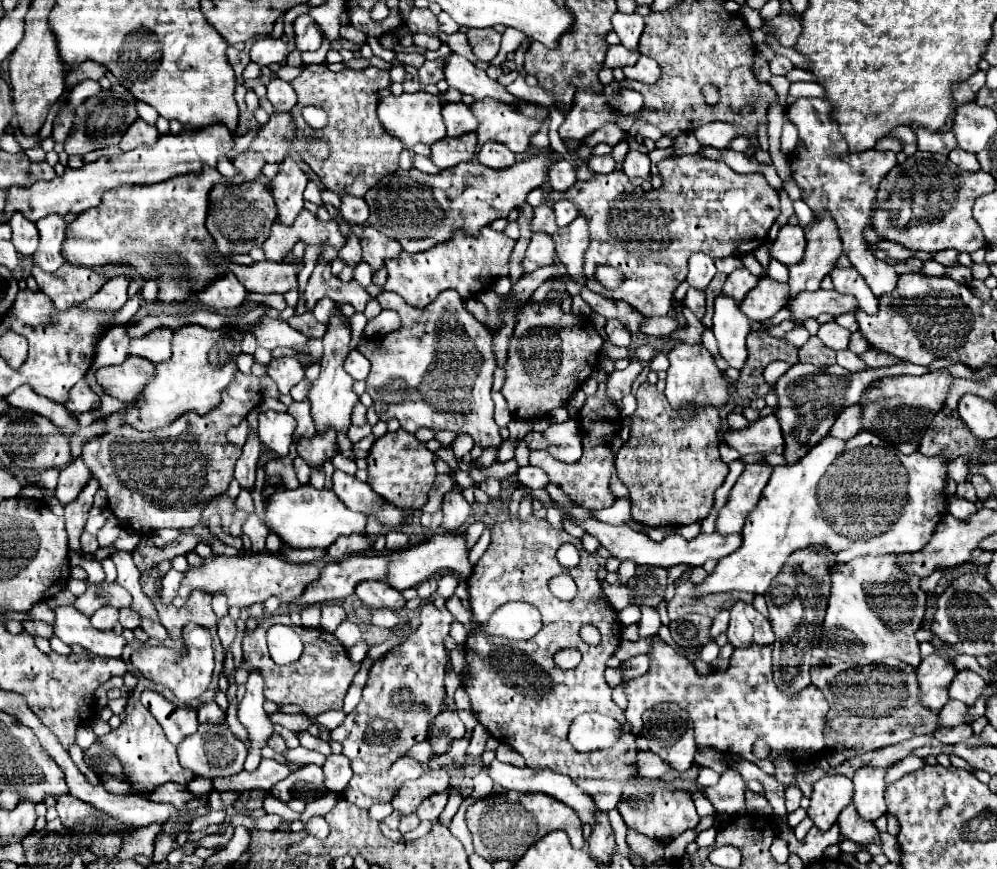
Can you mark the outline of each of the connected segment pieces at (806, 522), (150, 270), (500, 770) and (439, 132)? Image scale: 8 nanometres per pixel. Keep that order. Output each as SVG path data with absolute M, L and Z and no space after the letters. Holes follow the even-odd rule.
M861 403L847 407L837 417L829 435L821 439L821 443L817 443L817 447L805 455L805 459L799 459L795 465L777 465L773 469L773 475L763 489L757 507L749 513L743 525L741 547L719 559L715 571L695 589L695 595L725 591L749 591L763 595L771 581L781 573L787 557L793 551L805 547L823 547L837 563L845 563L861 555L903 555L921 551L921 547L929 543L937 523L947 513L947 465L949 463L941 455L925 457L919 451L913 455L901 455L901 451L885 447L885 443L875 433L861 431Z
M243 151L237 155L235 163L239 169L239 175L233 179L225 179L219 175L217 169L205 167L201 175L181 175L177 179L169 179L165 183L157 185L123 185L115 191L105 193L99 207L91 207L89 211L81 213L73 223L67 227L67 239L63 243L63 257L73 265L85 265L85 267L101 267L107 263L123 263L131 265L135 269L137 277L143 279L157 279L159 281L159 299L161 301L185 301L189 293L201 291L209 281L223 275L225 271L233 271L237 279L245 285L251 293L287 293L289 289L297 287L297 273L301 269L301 263L297 261L261 261L253 263L251 267L233 265L225 257L221 257L215 249L215 243L211 235L205 229L205 217L207 217L207 195L213 187L213 183L243 183L243 181L255 181L261 175L261 169L265 165L263 153L259 151Z
M495 759L489 767L483 765L483 769L487 769L489 777L491 777L495 783L499 783L501 787L505 787L505 789L509 789L509 791L537 791L537 793L547 793L547 795L555 797L557 801L561 801L561 803L569 805L571 809L575 809L575 811L579 813L579 819L585 821L585 823L591 823L591 817L593 817L593 813L597 811L595 805L593 805L593 799L591 799L583 789L579 789L579 787L573 783L573 779L567 777L567 775L559 775L559 773L555 773L555 771L549 771L549 769L545 769L545 771L533 771L533 769L529 769L529 767L515 767L515 765L509 765L509 763L501 763L501 761L497 761L497 759Z
M417 91L417 93L401 93L401 95L389 95L379 101L379 121L383 127L399 137L407 149L411 149L415 143L435 143L445 137L445 123L441 117L441 105L435 95L427 91ZM413 99L413 101L411 101Z

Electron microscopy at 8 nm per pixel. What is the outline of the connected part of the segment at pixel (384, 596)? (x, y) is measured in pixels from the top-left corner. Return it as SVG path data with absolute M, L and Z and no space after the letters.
M365 581L357 585L355 595L369 607L373 609L399 609L405 605L405 599L399 591L393 591L393 587L389 587L389 583L385 581Z

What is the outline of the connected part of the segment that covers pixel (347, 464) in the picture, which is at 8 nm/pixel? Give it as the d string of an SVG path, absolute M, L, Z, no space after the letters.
M339 452L335 457L333 457L332 464L335 469L339 469L349 475L355 475L357 471L357 466L355 462L344 457L341 452Z

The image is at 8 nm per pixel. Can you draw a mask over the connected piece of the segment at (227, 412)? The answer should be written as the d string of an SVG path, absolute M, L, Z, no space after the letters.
M237 373L233 383L223 391L221 405L203 417L189 411L155 433L121 425L111 433L85 441L83 461L107 491L109 507L119 519L119 525L139 535L167 527L189 529L197 525L207 501L223 495L233 479L239 451L227 441L227 429L239 425L261 399L259 379L255 375Z

